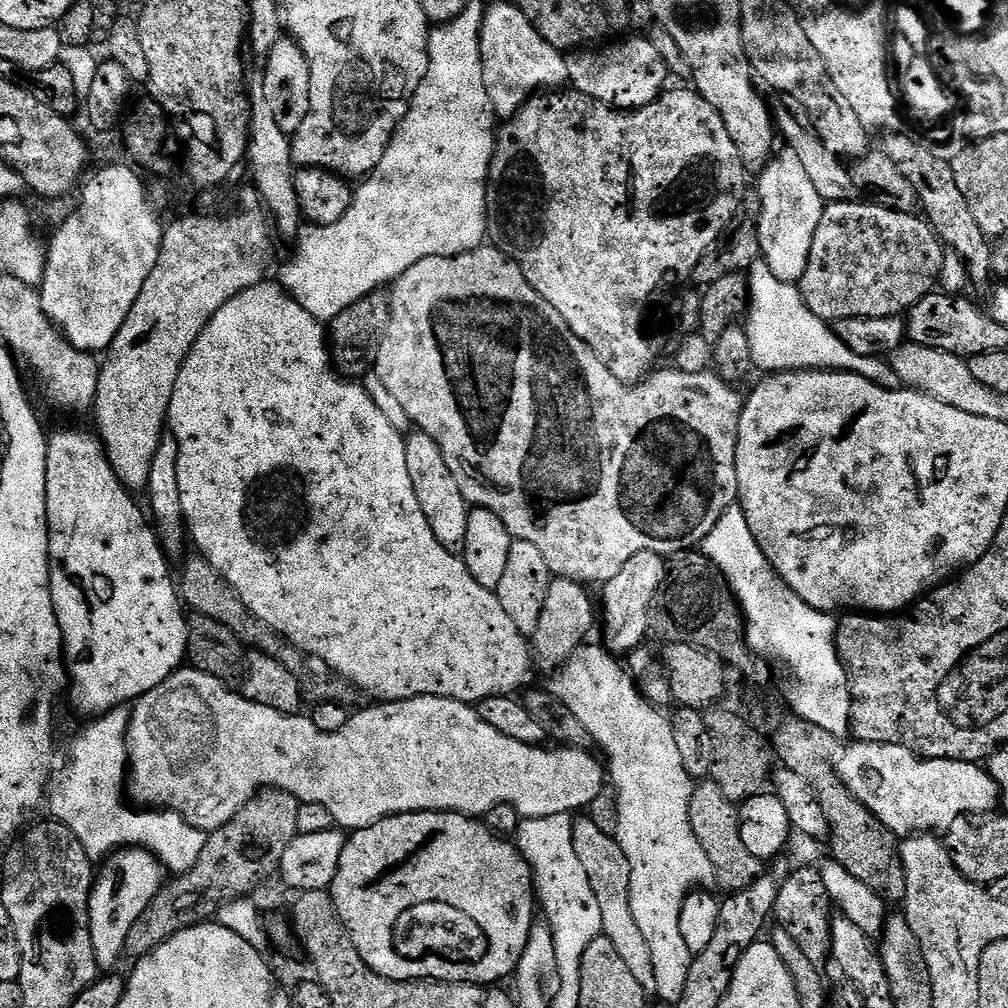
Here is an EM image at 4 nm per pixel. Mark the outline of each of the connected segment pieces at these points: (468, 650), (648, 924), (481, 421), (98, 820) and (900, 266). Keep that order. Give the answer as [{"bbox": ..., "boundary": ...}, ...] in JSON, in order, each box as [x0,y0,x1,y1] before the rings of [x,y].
[{"bbox":[167,282,534,705],"boundary":[[[261,282],[242,290],[238,295],[230,298],[209,318],[208,324],[201,330],[200,336],[197,337],[192,348],[188,351],[188,356],[184,359],[184,365],[180,368],[176,385],[172,391],[172,401],[168,403],[167,423],[170,425],[171,439],[177,442],[177,484],[180,491],[180,505],[182,506],[187,535],[190,537],[191,542],[193,540],[196,543],[195,551],[208,560],[210,566],[216,568],[225,582],[235,590],[238,598],[246,605],[252,615],[257,616],[262,623],[270,626],[273,632],[283,636],[289,644],[293,644],[301,652],[316,660],[326,662],[337,676],[351,682],[355,688],[360,689],[361,693],[373,692],[374,695],[380,696],[376,698],[384,702],[389,700],[409,700],[419,696],[441,696],[451,700],[461,700],[462,703],[470,705],[475,705],[477,702],[491,696],[512,696],[516,694],[516,691],[519,693],[525,687],[523,684],[528,680],[528,671],[531,670],[532,664],[534,665],[534,653],[529,641],[520,633],[518,626],[514,626],[514,622],[510,622],[506,610],[502,610],[502,602],[496,596],[495,591],[486,586],[478,586],[474,582],[470,570],[466,570],[463,559],[457,553],[456,556],[452,553],[455,551],[449,550],[444,544],[438,542],[438,538],[434,538],[434,532],[430,530],[430,524],[426,522],[426,516],[422,514],[422,508],[418,506],[418,496],[414,494],[414,484],[410,482],[410,472],[406,470],[405,437],[396,433],[391,420],[368,397],[364,389],[359,388],[356,382],[351,379],[341,378],[339,375],[334,374],[333,369],[330,367],[330,353],[326,343],[325,325],[321,321],[314,319],[310,314],[306,314],[306,310],[302,310],[302,306],[298,306],[298,302],[294,302],[279,283],[276,283],[277,285],[268,283]]]},{"bbox":[550,646,714,1002],"boundary":[[[602,646],[588,647],[577,648],[559,665],[550,691],[590,730],[595,747],[608,755],[606,772],[611,787],[616,787],[618,806],[615,837],[630,862],[630,910],[650,946],[655,995],[661,1001],[675,1002],[682,998],[694,955],[686,950],[682,930],[678,930],[682,902],[689,892],[714,880],[710,858],[690,826],[694,780],[682,766],[671,719],[640,697],[631,674],[615,655]]]},{"bbox":[374,246,744,586],"boundary":[[[481,246],[472,252],[457,256],[431,256],[414,262],[408,270],[396,277],[387,293],[388,325],[378,345],[374,373],[380,379],[388,396],[413,420],[415,427],[424,432],[438,446],[442,458],[462,490],[462,498],[472,508],[485,508],[490,514],[502,518],[502,526],[512,535],[513,540],[530,542],[538,546],[553,577],[574,580],[585,586],[603,586],[608,583],[634,554],[653,552],[671,558],[678,552],[686,552],[703,545],[714,530],[714,526],[726,514],[728,508],[737,503],[738,470],[736,469],[736,447],[740,412],[744,409],[742,396],[728,381],[717,376],[715,371],[705,370],[690,373],[670,366],[665,372],[653,371],[639,384],[624,384],[566,326],[562,314],[554,310],[536,293],[534,286],[526,282],[522,270],[508,259],[505,252],[495,246]]]},{"bbox":[48,706,206,873],"boundary":[[[121,706],[107,714],[101,714],[77,734],[72,740],[72,749],[68,752],[68,761],[48,796],[48,808],[53,817],[65,824],[82,842],[86,854],[93,858],[104,858],[121,848],[145,848],[153,852],[157,860],[164,865],[169,873],[188,872],[198,862],[198,854],[202,854],[202,846],[206,833],[201,828],[190,826],[177,812],[167,810],[141,810],[126,801],[125,786],[128,770],[128,718],[130,712]]]},{"bbox":[798,200,945,324],"boundary":[[[866,200],[831,201],[825,205],[822,218],[819,219],[814,242],[811,243],[810,258],[807,259],[806,270],[803,271],[803,276],[798,281],[798,287],[806,307],[816,317],[828,324],[834,324],[842,318],[900,316],[907,313],[908,309],[916,305],[922,297],[928,296],[937,287],[945,253],[945,247],[940,243],[932,226],[915,213],[895,211],[892,208],[882,207],[880,204]]]}]

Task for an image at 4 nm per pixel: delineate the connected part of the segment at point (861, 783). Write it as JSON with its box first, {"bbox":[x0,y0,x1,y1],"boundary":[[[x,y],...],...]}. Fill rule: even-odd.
{"bbox":[836,742,1000,838],"boundary":[[[852,742],[839,753],[836,761],[836,772],[840,775],[840,780],[849,788],[856,800],[862,802],[862,806],[866,806],[871,812],[882,822],[882,826],[886,826],[892,835],[897,838],[907,838],[917,834],[940,834],[955,822],[960,816],[969,818],[979,817],[981,814],[992,814],[997,811],[1000,804],[1000,787],[994,782],[994,778],[988,773],[987,767],[981,766],[979,763],[970,760],[925,760],[902,746],[894,746],[893,744],[861,744]]]}

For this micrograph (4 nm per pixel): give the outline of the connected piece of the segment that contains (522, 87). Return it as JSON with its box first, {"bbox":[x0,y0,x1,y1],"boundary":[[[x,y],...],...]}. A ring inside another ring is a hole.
{"bbox":[480,2,568,117],"boundary":[[[511,2],[489,3],[480,30],[482,82],[497,117],[513,116],[526,97],[537,90],[556,90],[568,84],[566,59],[561,49],[550,46],[538,30]]]}

